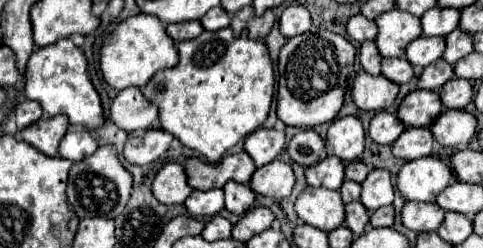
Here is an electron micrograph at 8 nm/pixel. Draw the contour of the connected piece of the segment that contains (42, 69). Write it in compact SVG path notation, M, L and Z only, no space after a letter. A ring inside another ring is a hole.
M60 39L52 45L36 49L26 63L24 77L26 97L38 101L50 117L66 115L72 125L82 125L86 129L96 129L104 123L100 97L88 77L86 57L70 39Z

